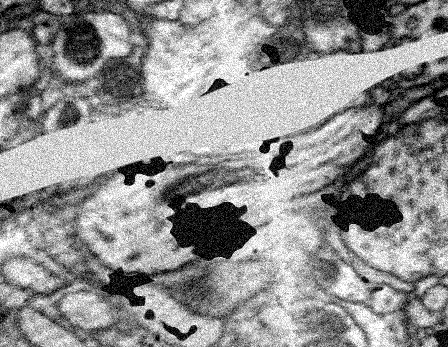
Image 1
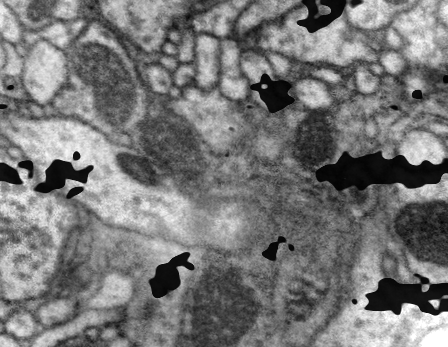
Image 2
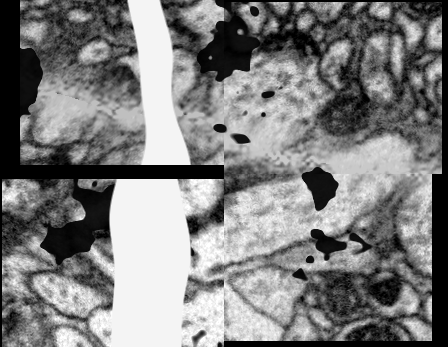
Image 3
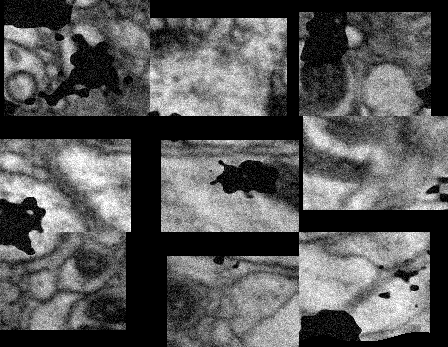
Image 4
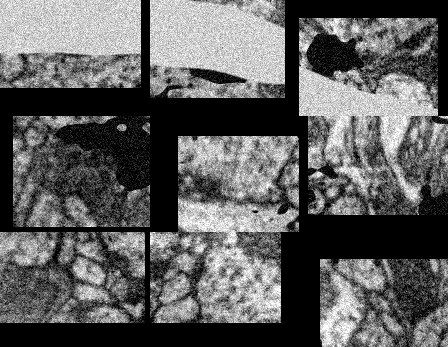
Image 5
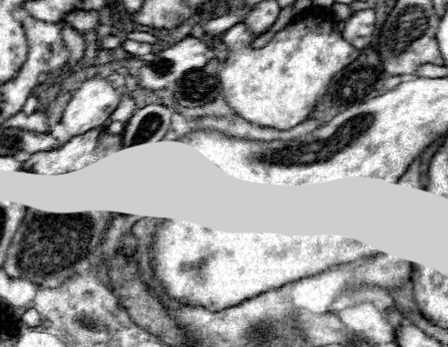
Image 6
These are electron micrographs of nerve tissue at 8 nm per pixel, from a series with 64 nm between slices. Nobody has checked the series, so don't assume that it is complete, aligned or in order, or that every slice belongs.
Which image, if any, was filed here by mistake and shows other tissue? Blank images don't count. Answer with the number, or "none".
5

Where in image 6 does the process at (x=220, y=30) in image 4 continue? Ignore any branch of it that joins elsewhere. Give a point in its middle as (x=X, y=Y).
(x=262, y=16)

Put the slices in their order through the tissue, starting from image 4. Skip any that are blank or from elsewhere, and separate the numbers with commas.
4, 3, 1, 6, 2

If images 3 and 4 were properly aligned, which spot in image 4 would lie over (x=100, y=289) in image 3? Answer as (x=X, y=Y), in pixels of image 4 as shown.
(x=350, y=238)

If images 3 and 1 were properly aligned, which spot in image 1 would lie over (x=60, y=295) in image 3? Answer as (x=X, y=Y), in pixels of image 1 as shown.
(x=22, y=274)

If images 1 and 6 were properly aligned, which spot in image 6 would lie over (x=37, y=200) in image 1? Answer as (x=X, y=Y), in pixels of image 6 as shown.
(x=100, y=232)

